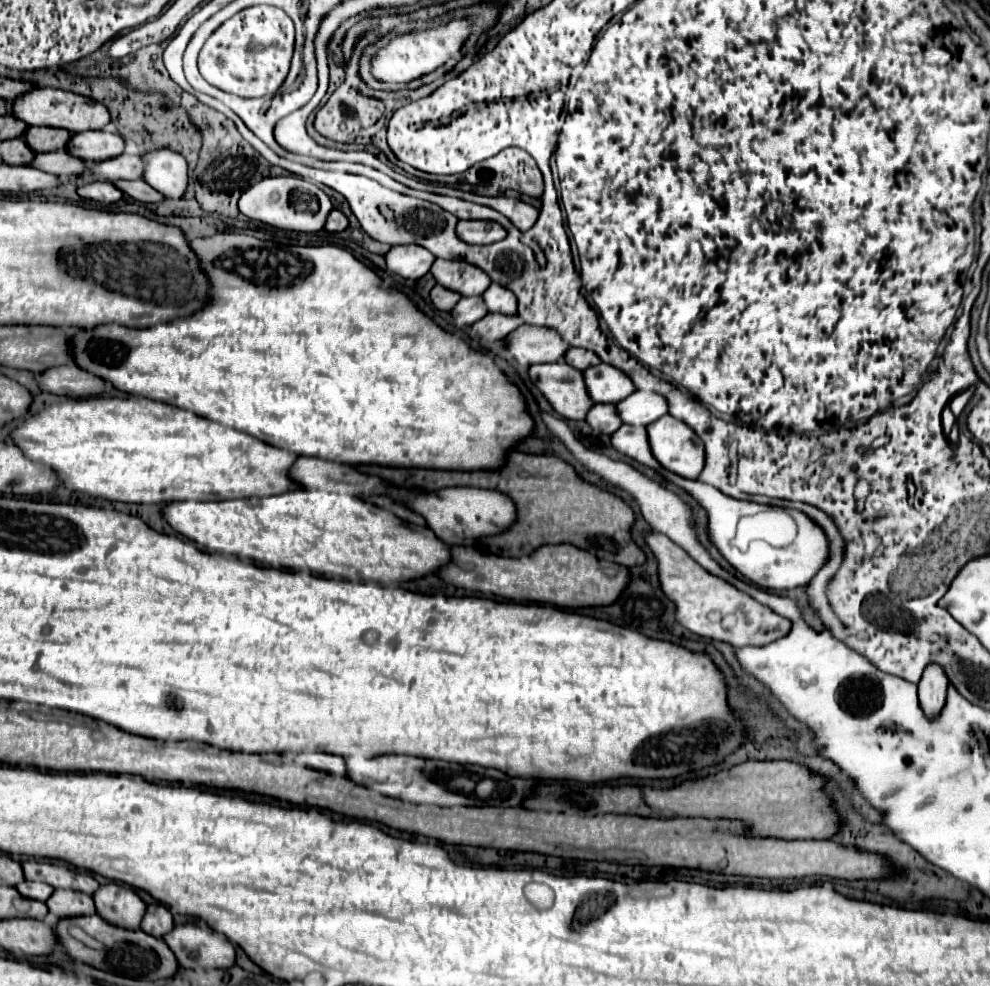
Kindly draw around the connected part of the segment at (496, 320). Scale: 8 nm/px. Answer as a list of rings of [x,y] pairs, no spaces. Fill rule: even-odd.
[[[488,313],[484,319],[476,321],[472,329],[488,341],[504,339],[508,333],[512,333],[516,327],[522,325],[522,317],[518,315],[502,315],[502,313]]]

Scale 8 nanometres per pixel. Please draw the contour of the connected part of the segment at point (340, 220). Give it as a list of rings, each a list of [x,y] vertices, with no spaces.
[[[332,209],[330,217],[328,217],[328,221],[326,221],[326,231],[330,231],[330,233],[338,233],[338,231],[344,231],[346,227],[348,227],[348,219],[346,219],[346,215],[344,215],[342,211],[338,211],[338,209]]]

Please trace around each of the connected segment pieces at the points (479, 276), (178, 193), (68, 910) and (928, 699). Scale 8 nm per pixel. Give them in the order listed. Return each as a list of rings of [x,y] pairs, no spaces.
[[[436,259],[432,265],[432,275],[440,285],[444,285],[446,289],[458,291],[464,297],[482,295],[492,283],[490,277],[480,267],[474,267],[466,261]]]
[[[170,149],[152,151],[144,157],[146,157],[144,181],[152,185],[158,193],[162,193],[166,199],[184,197],[188,187],[186,159],[182,159],[182,155]]]
[[[56,889],[52,897],[46,901],[50,909],[50,921],[56,923],[58,919],[68,919],[74,915],[92,915],[96,913],[94,901],[90,895],[70,889]]]
[[[930,663],[930,667],[926,667],[918,683],[918,699],[928,717],[936,717],[944,707],[946,689],[948,689],[946,673],[938,667],[938,663]]]

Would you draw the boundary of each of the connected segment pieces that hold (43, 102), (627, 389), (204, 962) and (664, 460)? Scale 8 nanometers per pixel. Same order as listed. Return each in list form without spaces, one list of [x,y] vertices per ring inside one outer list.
[[[34,89],[20,99],[12,101],[12,115],[26,121],[28,125],[46,125],[46,127],[62,127],[70,133],[80,133],[88,129],[104,129],[110,123],[110,111],[84,95],[76,95],[62,89]]]
[[[608,363],[586,369],[584,379],[588,393],[596,403],[618,403],[636,389],[634,383],[630,383],[630,377],[624,375],[624,371],[618,371]]]
[[[178,925],[164,937],[164,941],[174,951],[180,967],[220,969],[220,967],[232,967],[236,963],[234,945],[224,935],[214,933],[210,929],[200,929],[198,925]]]
[[[664,415],[658,421],[648,425],[648,439],[650,439],[650,447],[652,447],[654,457],[668,471],[674,471],[674,473],[678,473],[686,479],[698,479],[698,475],[702,473],[704,461],[706,461],[706,453],[704,453],[704,447],[702,447],[702,439],[700,439],[700,445],[694,443],[694,441],[698,441],[698,435],[692,427],[674,419],[672,415]]]

